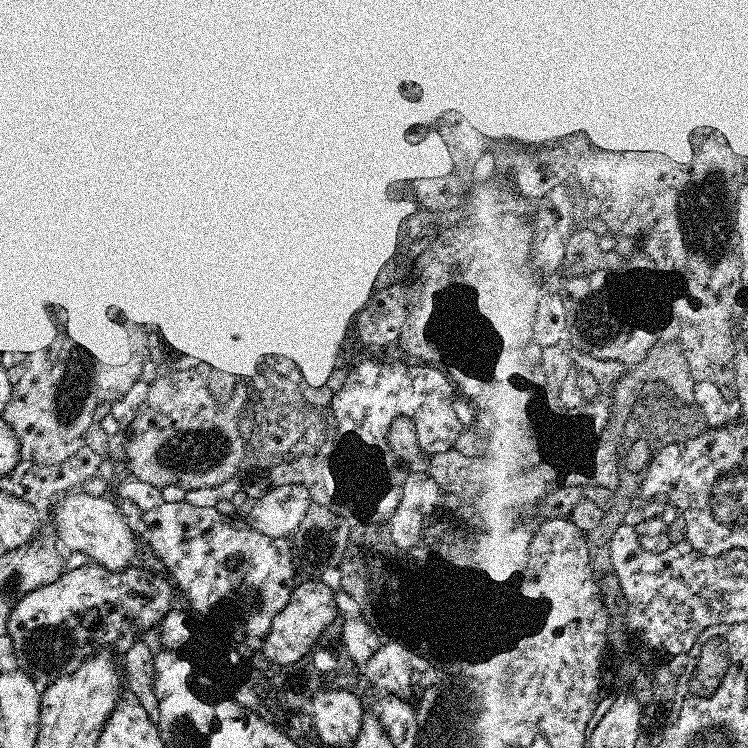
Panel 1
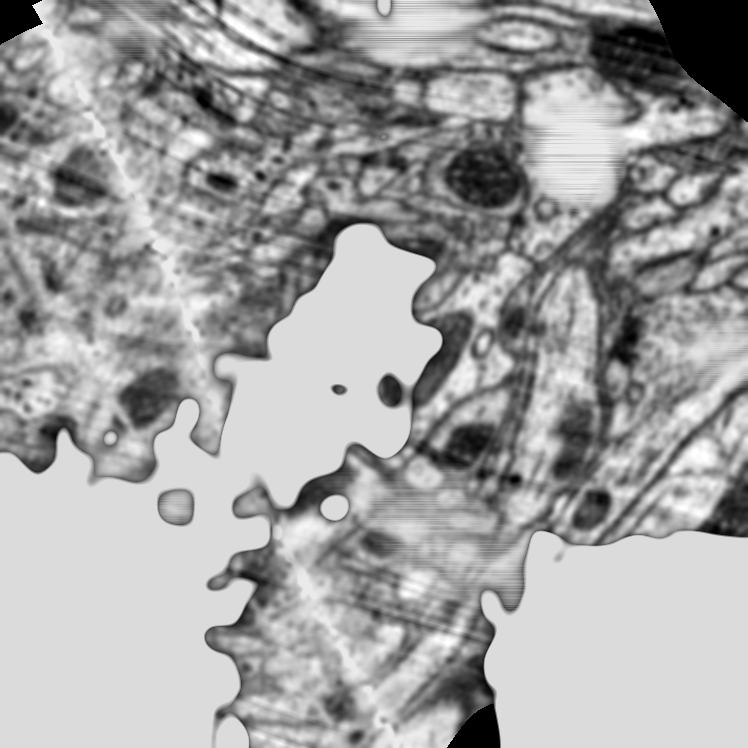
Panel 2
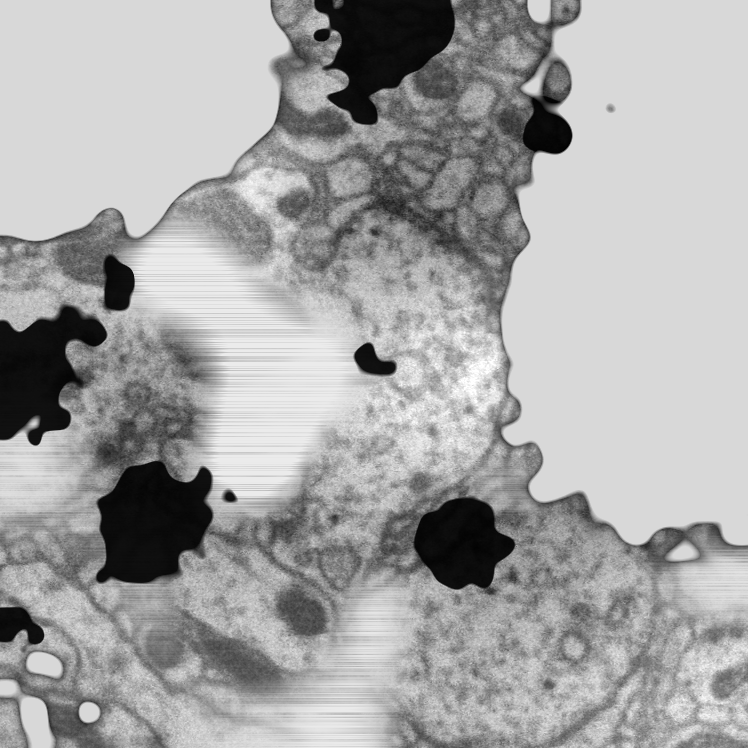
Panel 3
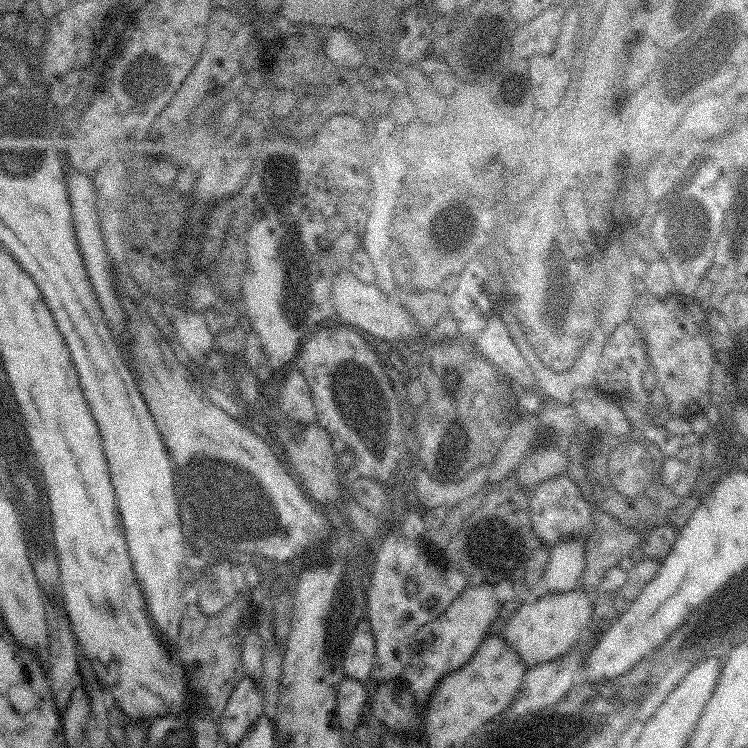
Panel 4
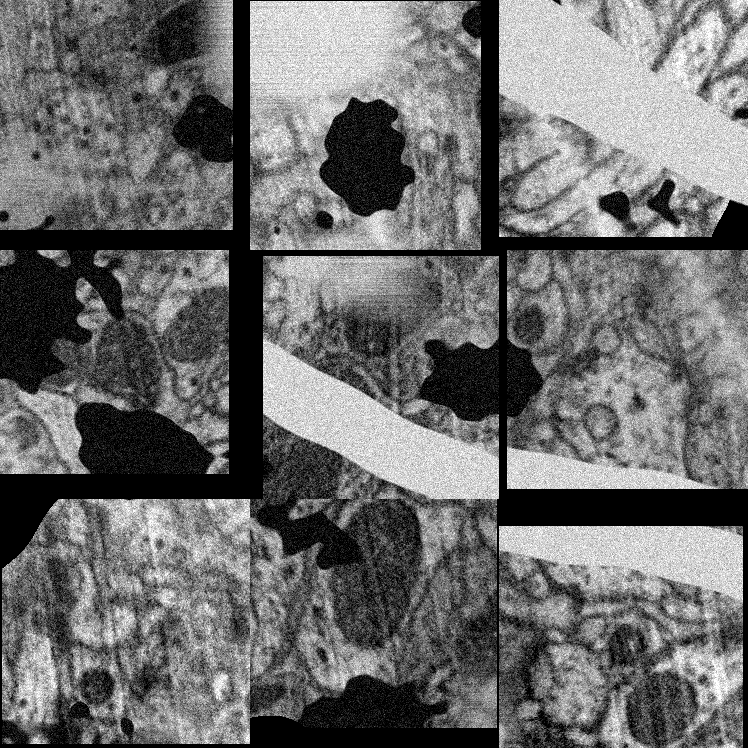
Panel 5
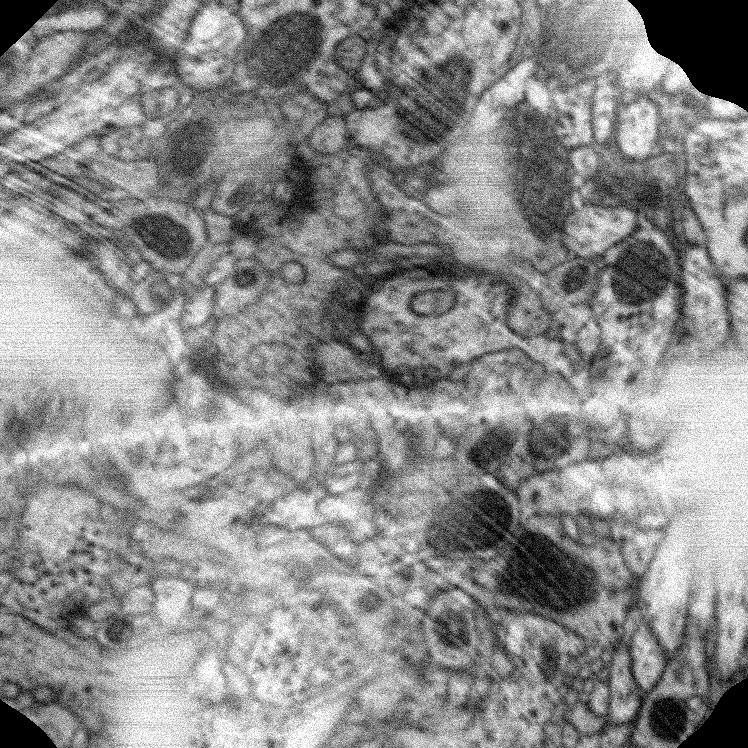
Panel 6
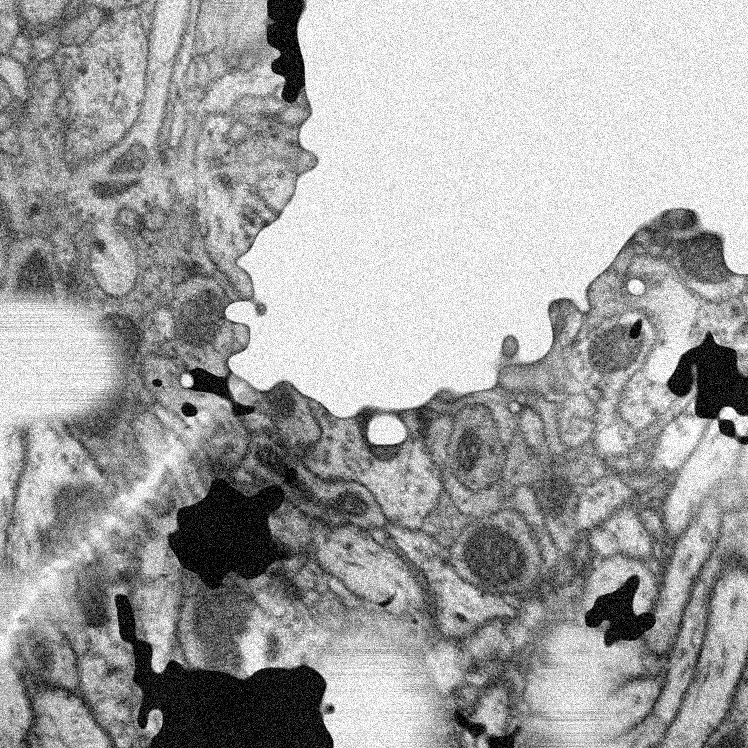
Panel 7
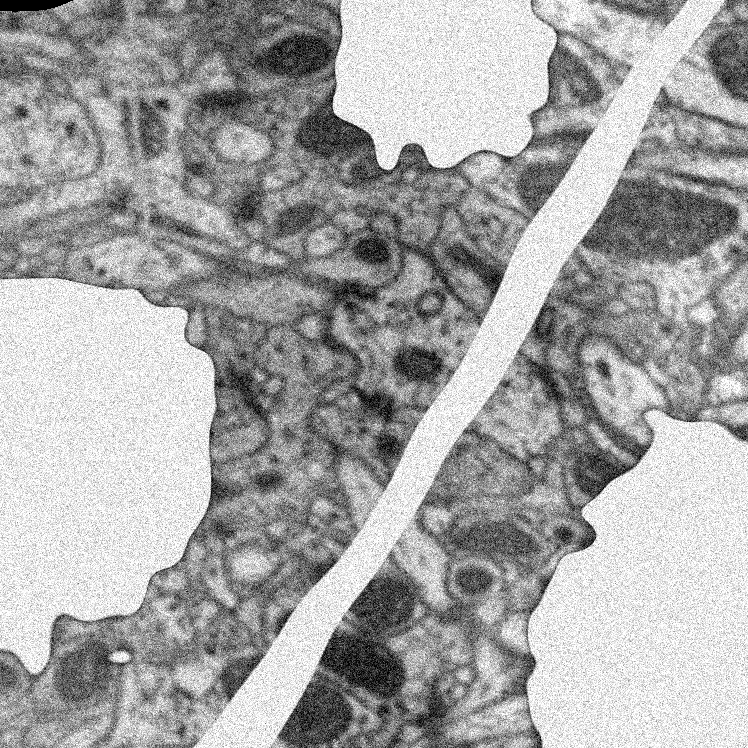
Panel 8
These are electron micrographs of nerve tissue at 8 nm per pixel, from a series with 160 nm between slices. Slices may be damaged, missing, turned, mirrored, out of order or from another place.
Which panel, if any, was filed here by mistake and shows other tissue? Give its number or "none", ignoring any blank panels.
3

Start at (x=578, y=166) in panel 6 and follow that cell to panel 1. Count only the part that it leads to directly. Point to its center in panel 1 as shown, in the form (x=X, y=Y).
(x=362, y=642)

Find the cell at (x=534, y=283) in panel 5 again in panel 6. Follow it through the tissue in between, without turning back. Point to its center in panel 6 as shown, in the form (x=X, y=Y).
(x=202, y=305)

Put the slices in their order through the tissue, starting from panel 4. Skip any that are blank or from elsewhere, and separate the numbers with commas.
4, 2, 7, 8, 5, 6, 1

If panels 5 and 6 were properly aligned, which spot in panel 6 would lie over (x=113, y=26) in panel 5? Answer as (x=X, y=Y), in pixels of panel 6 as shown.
(x=223, y=746)

